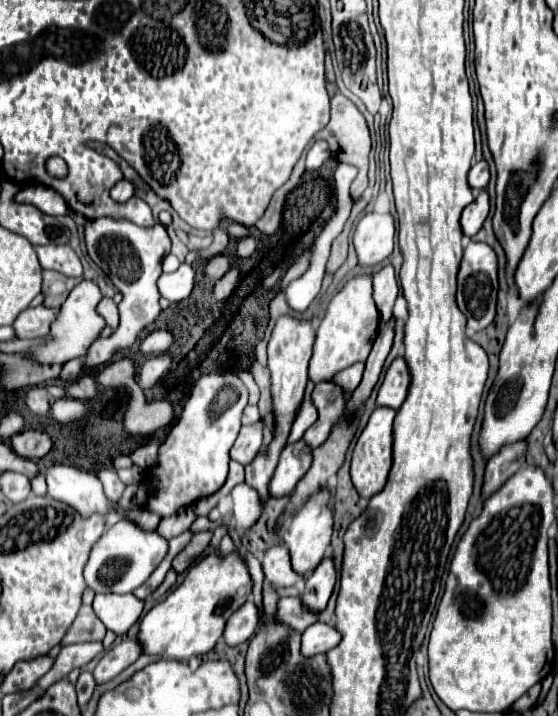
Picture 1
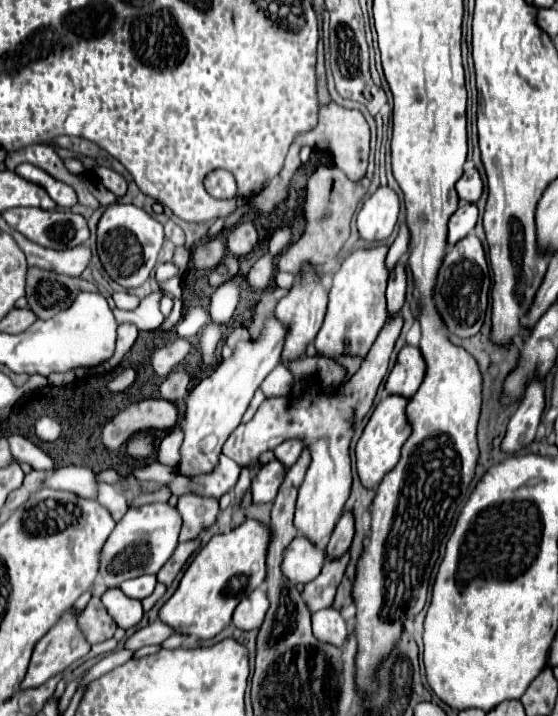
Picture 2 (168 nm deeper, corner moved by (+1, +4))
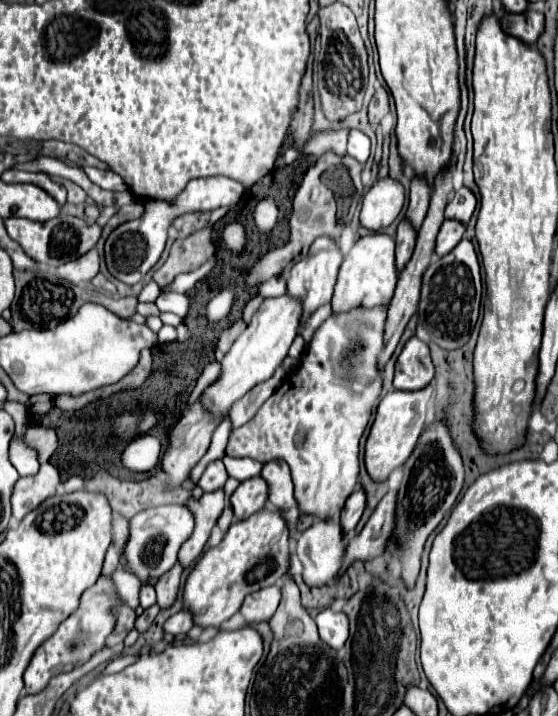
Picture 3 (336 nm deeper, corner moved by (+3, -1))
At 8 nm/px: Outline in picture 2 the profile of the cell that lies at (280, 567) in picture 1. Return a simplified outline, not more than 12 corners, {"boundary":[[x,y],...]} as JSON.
{"boundary":[[298,535],[282,571],[298,585],[316,579],[326,549]]}

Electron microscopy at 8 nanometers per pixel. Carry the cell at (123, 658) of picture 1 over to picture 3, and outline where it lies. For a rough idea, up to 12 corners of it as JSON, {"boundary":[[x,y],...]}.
{"boundary":[[180,610],[164,622],[164,634],[186,634],[194,624],[190,612]]}

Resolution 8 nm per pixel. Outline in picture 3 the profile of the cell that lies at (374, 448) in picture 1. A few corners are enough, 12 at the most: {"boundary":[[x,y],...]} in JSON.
{"boundary":[[430,386],[380,400],[364,466],[384,482],[414,450]]}

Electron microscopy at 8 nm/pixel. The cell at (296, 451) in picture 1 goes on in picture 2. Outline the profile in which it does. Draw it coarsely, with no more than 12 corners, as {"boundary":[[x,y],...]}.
{"boundary":[[266,463],[250,485],[252,503],[274,501],[286,469]]}

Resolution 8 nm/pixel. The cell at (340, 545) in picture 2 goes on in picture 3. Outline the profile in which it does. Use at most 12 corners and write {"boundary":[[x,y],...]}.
{"boundary":[[356,488],[346,500],[340,524],[344,534],[356,528],[364,506],[364,490]]}

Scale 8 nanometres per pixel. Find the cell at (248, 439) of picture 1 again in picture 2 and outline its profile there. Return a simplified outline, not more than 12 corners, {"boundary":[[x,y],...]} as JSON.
{"boundary":[[332,357],[298,397],[266,399],[222,453],[240,467],[288,439],[310,449],[294,525],[326,545],[352,487],[362,357]]}

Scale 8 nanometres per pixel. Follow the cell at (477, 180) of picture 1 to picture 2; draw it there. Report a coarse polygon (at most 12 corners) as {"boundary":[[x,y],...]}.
{"boundary":[[468,169],[456,183],[460,201],[476,203],[482,195],[482,179]]}

